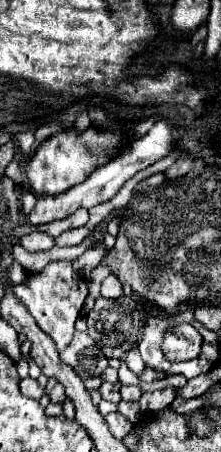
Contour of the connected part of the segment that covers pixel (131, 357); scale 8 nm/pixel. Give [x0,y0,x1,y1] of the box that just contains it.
[125,348,147,374]

